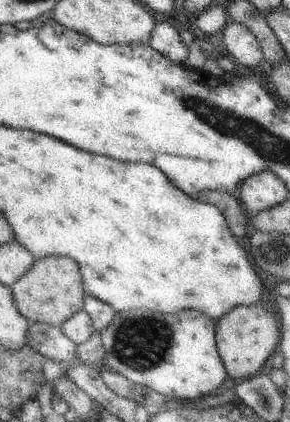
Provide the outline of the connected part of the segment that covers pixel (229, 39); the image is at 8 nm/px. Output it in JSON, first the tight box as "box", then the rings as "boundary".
{"box":[222,21,264,67],"boundary":[[[229,21],[223,29],[222,37],[222,52],[233,55],[238,63],[246,67],[254,67],[264,60],[260,42],[254,33],[242,23]]]}

